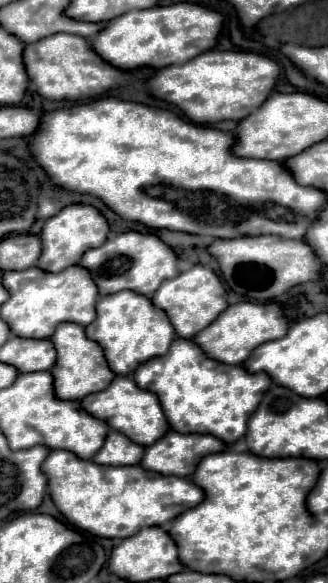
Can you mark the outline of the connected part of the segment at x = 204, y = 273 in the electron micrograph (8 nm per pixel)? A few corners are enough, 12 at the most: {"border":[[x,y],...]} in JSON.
{"border":[[202,264],[162,282],[154,306],[180,338],[228,308],[218,274]]}

